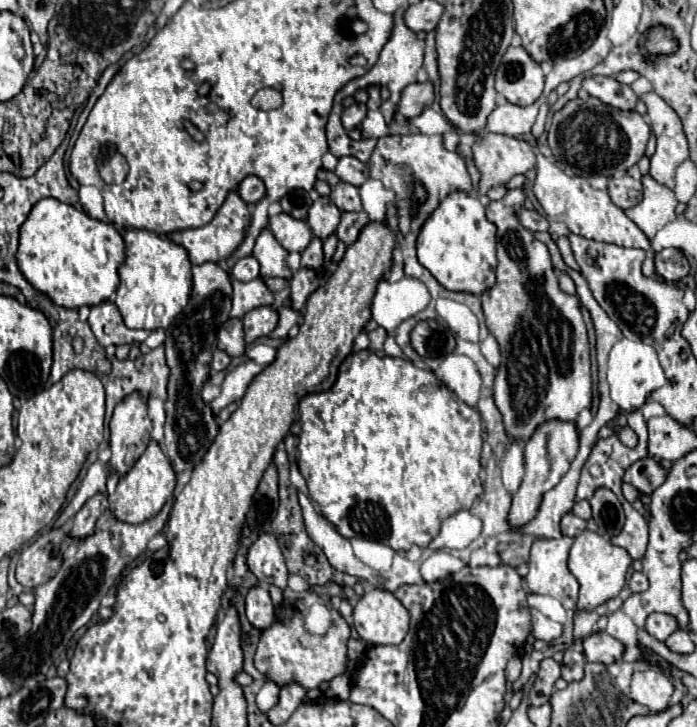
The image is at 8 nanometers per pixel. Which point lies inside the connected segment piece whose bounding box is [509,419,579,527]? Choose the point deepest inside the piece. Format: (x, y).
(548, 453)

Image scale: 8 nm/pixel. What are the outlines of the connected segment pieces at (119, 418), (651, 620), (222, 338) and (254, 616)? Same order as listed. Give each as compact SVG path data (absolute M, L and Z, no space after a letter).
M139 391L127 395L115 407L109 429L113 451L109 465L117 471L117 475L125 475L151 441L153 425L147 411L147 399Z
M651 613L645 621L645 631L649 635L655 635L655 639L659 639L659 641L665 641L675 629L677 629L677 619L673 615Z
M229 319L221 325L219 335L217 335L217 347L225 351L229 357L241 357L245 353L241 319Z
M253 587L253 589L247 593L245 613L247 613L249 623L251 623L255 629L261 629L261 631L263 631L263 629L271 627L271 623L275 621L275 609L273 609L273 603L271 603L271 597L269 597L267 589L263 589L263 587Z

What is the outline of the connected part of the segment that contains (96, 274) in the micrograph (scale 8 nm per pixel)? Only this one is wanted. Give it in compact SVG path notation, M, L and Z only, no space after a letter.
M41 199L39 203L33 205L31 213L27 215L27 221L21 225L19 251L17 251L19 269L37 291L45 293L53 303L61 307L79 309L83 305L93 307L107 301L119 287L119 267L123 259L125 259L125 245L115 227L111 223L91 219L87 213L77 211L69 203L61 203L57 199Z

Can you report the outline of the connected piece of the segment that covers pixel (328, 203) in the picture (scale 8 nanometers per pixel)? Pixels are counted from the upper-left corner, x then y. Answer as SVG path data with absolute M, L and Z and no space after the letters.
M319 197L309 209L307 223L313 235L325 241L331 233L335 233L339 219L341 219L341 211L337 209L337 205L329 197Z

